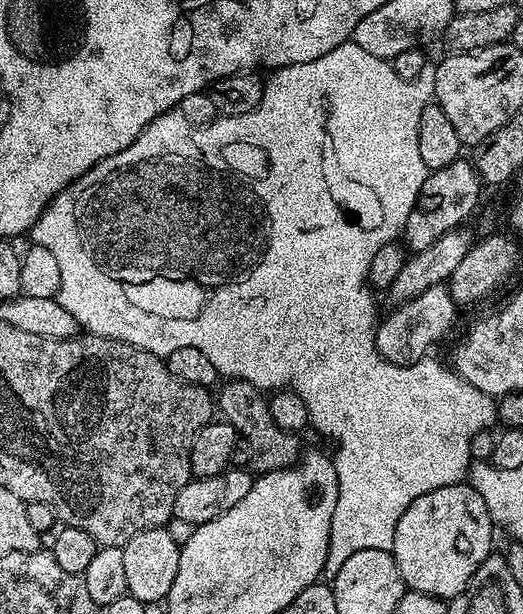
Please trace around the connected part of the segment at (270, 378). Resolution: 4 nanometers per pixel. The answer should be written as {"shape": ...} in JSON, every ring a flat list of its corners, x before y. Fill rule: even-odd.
{"shape":[[347,42,336,46,336,50,324,54,312,62,300,62,292,66,273,69,265,77,260,106,248,114,219,116,211,124,205,124,199,128,192,126,192,122,188,122,188,118,184,118,184,114,180,114,177,110,171,110,164,113,163,116,158,116,138,135,136,142,132,142,132,146,120,150,120,154,112,154,108,158,104,158,99,164,95,164,92,170,88,170,86,175,81,176,79,180,73,180,63,192,57,192,53,202,42,211,41,218,38,219,32,229,33,243,46,246,53,253,53,257,57,259,57,265,60,266,60,286,56,299,60,302,60,306,64,306,64,310,68,310,68,314,72,314,78,319,79,325,87,333,95,336,106,336,110,340,119,340,125,344,136,346,140,350,148,350,153,356,161,356,163,358,168,354,172,354,172,350,180,350,180,346,192,346,194,349,202,351,203,354,208,354,208,359,212,361,212,366,216,366,219,377,252,382,256,387,263,390,282,390,289,386,296,395,304,398,304,406,310,411,309,423,312,425,312,428,314,424,316,431,323,432,326,436,331,436,338,443,338,449,332,452,336,474,338,475,338,501,336,502,336,514,332,514,328,558,324,562,324,570,322,571,322,576,330,582,334,581,336,574,340,570,340,566,344,566,345,560,350,555,356,554,356,550,391,551,394,546,396,522,400,522,400,514,404,514,404,510,408,510,408,506,412,506,412,502,416,502,416,498,420,498,432,490,440,490,444,486,463,483,464,477,467,475,468,469,472,464,470,441,475,436,485,433,487,431,485,428,495,427,498,419,498,407,495,397,476,390,476,386,464,382,458,377,457,372,451,370,447,365,446,369,440,361,427,358,418,360,414,364,393,364,384,360,378,352,376,329,380,323,380,315,378,316,378,308,374,305,375,293,368,283,370,267,372,266,372,258,376,258,376,250,380,250,380,246,384,246,386,243,392,243,399,239,400,233,405,229,408,218,412,214,412,210,418,206,418,198,422,195,422,187,426,181,428,169,424,166,424,158,420,158,420,142,416,142,416,134,420,130,420,113,424,111,424,106,433,100,433,67,427,66,423,68,421,74,415,80,405,80,404,78,400,78,400,74,396,74,393,63,389,59,382,59,373,54,368,54,368,51,364,50,363,46]]}

